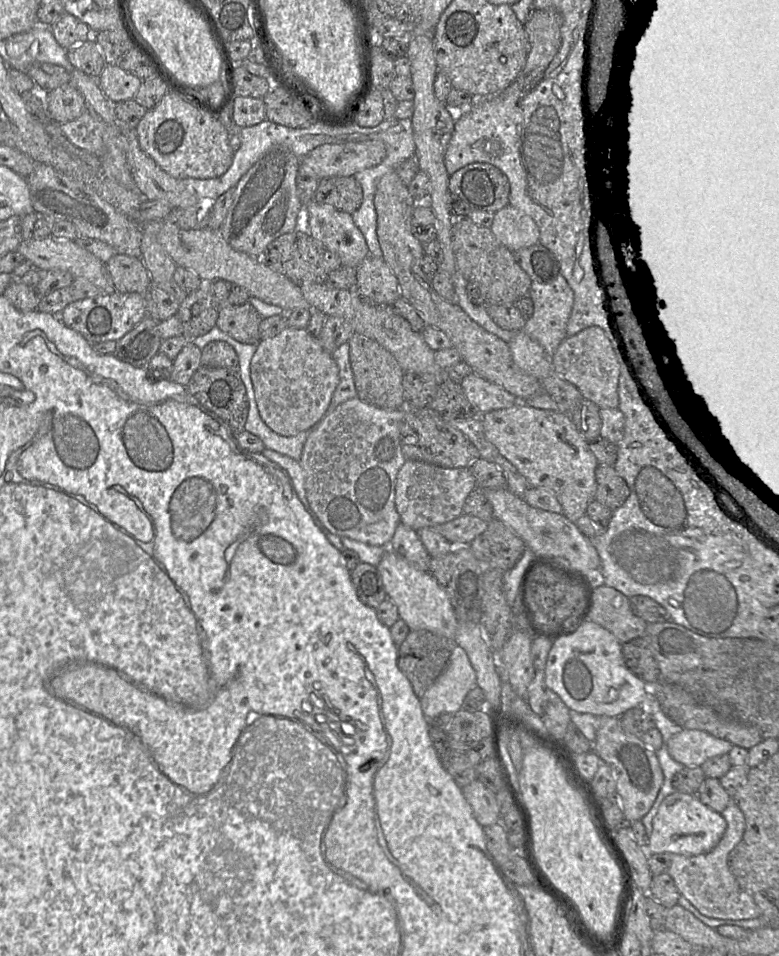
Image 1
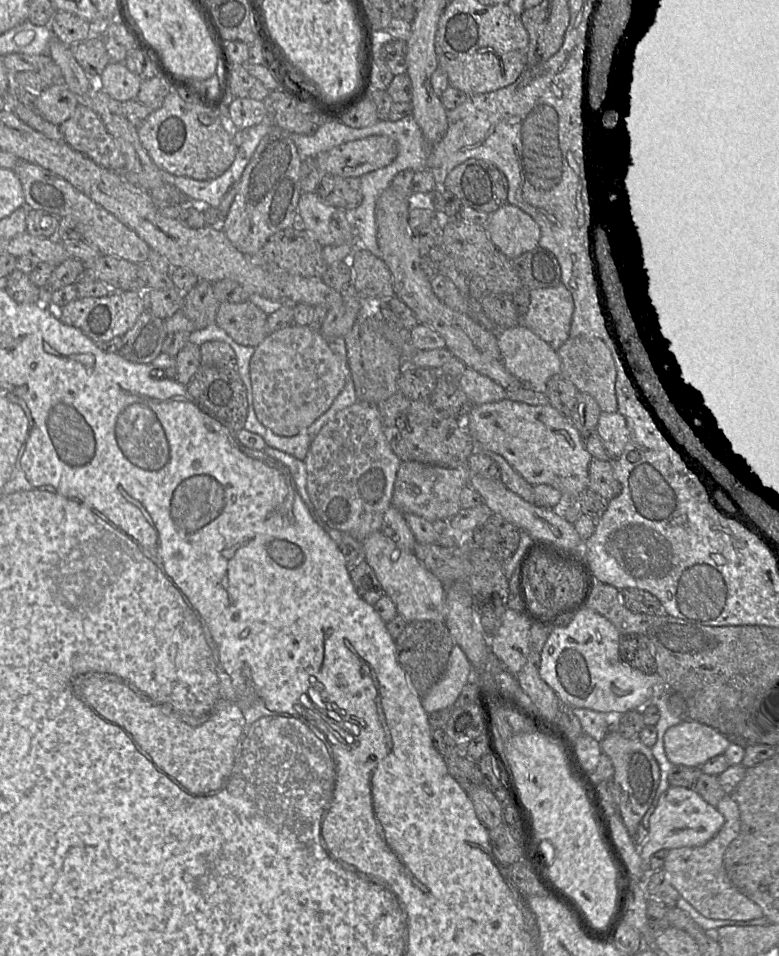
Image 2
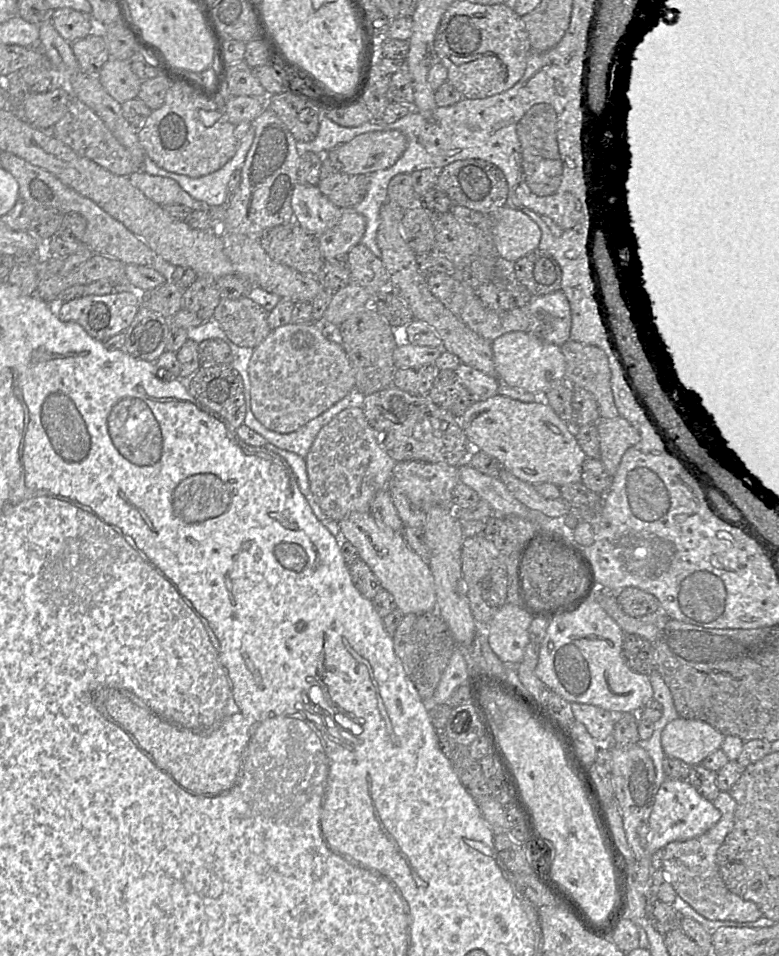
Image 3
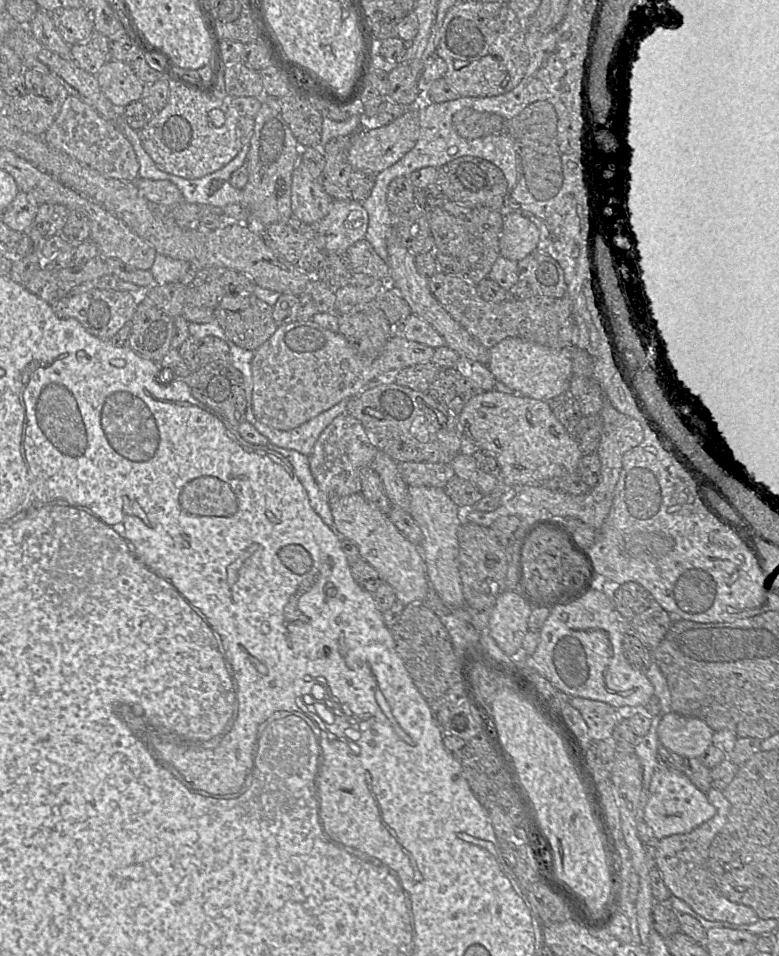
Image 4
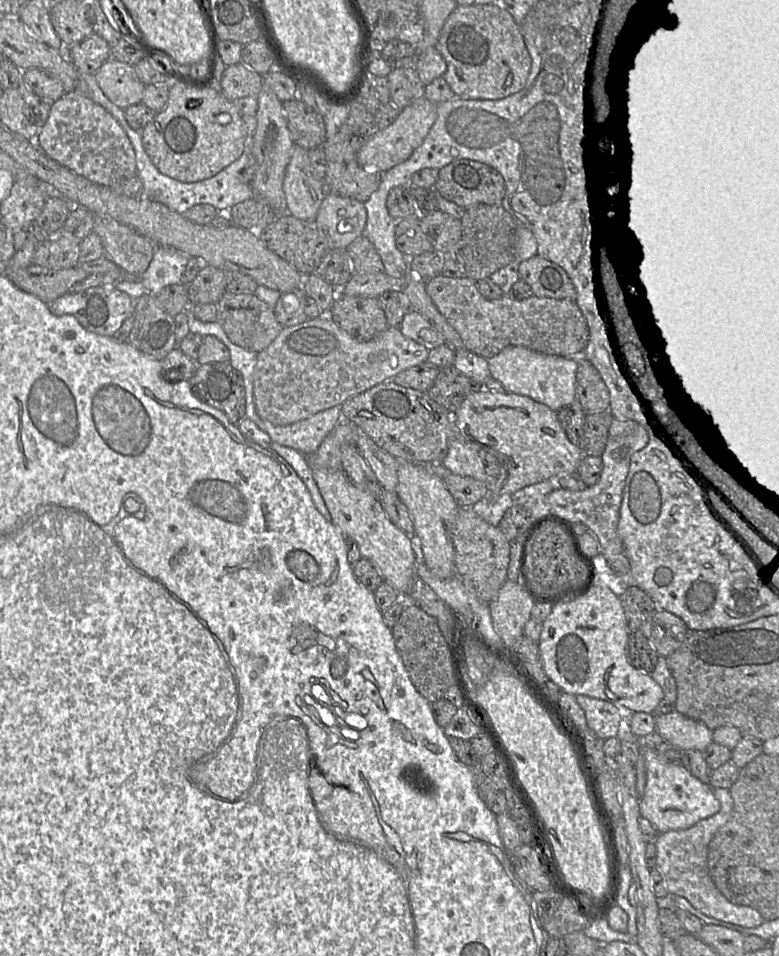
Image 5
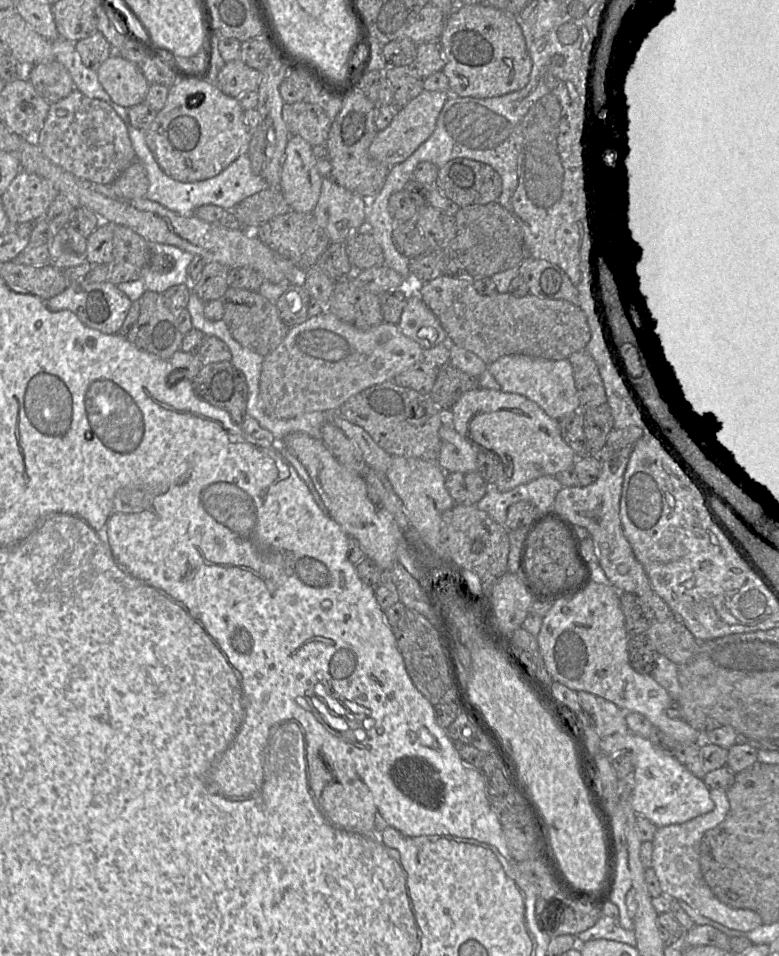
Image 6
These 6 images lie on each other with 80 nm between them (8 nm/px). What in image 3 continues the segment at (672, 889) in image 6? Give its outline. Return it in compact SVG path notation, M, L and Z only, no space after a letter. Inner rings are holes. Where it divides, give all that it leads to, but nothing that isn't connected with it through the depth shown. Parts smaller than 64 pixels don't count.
M720 791L712 803L721 812L720 820L699 837L667 844L663 848L661 870L666 874L676 894L706 919L754 922L763 916L762 912L752 901L728 890L722 880L716 858L717 850L733 828L736 802L729 792Z

